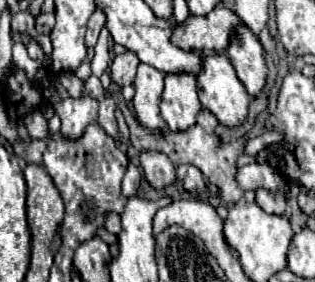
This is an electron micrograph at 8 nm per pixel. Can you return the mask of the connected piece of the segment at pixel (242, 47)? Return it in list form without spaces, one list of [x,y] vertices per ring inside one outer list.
[[[237,25],[227,45],[229,59],[237,71],[237,77],[247,87],[249,95],[259,95],[267,79],[267,65],[259,37],[251,33],[247,25]]]

